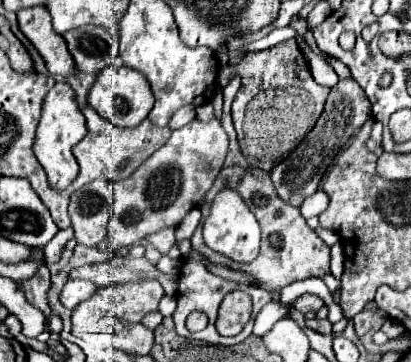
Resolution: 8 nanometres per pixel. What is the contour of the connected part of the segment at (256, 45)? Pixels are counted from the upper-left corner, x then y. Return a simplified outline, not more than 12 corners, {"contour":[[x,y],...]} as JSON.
{"contour":[[290,26],[276,28],[267,36],[247,44],[245,53],[264,50],[295,38]]}

